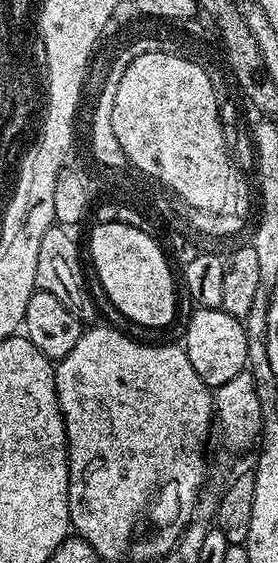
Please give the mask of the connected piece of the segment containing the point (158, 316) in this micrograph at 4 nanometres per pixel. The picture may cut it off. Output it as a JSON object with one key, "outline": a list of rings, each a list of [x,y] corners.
{"outline":[[[97,222],[89,234],[89,254],[97,269],[96,281],[103,284],[107,296],[131,321],[141,326],[165,328],[177,310],[173,295],[170,259],[162,245],[151,235],[123,223]]]}

